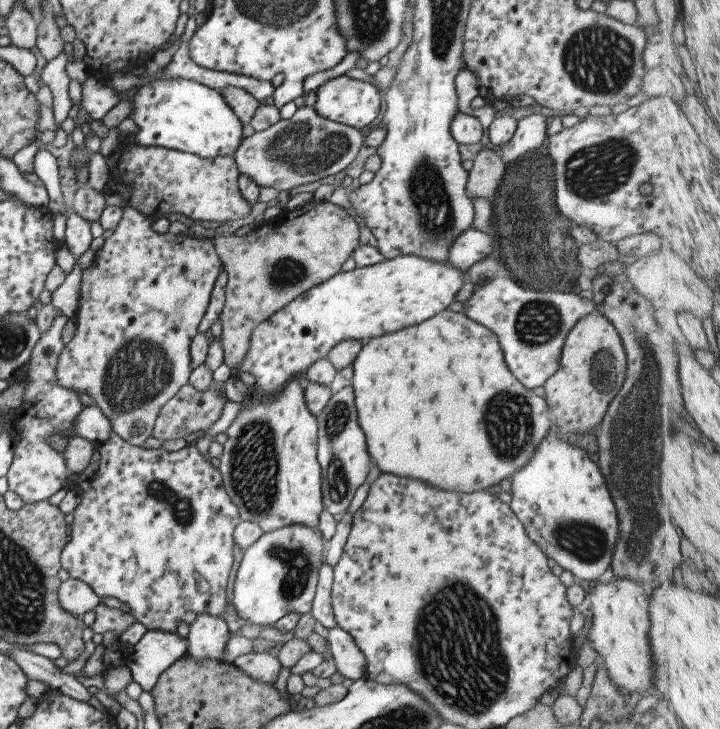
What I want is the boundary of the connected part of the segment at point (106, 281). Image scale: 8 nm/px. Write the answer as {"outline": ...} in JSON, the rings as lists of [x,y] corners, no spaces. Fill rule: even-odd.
{"outline":[[[126,207],[116,230],[96,252],[93,263],[82,269],[76,331],[72,340],[63,346],[57,362],[57,381],[61,387],[92,396],[111,422],[112,430],[127,443],[141,447],[152,436],[162,406],[189,382],[193,371],[189,348],[199,332],[200,321],[222,270],[212,240],[192,239],[186,233],[156,233],[148,217]]]}

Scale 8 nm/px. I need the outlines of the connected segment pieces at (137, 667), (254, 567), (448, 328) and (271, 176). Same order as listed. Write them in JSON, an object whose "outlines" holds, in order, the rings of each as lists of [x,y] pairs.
{"outlines":[[[[147,630],[133,646],[126,666],[129,667],[133,680],[143,690],[151,692],[159,674],[186,652],[187,638],[180,637],[177,632]]],[[[302,525],[264,533],[245,551],[238,566],[232,590],[236,614],[250,624],[274,624],[283,616],[310,614],[317,587],[320,565],[325,560],[325,543],[319,528]]],[[[440,311],[422,324],[370,339],[354,359],[353,369],[351,387],[355,394],[357,421],[363,433],[366,434],[365,443],[372,465],[378,467],[381,474],[388,473],[397,477],[419,480],[441,491],[459,493],[486,491],[490,486],[500,484],[504,478],[512,478],[515,472],[525,467],[530,462],[530,456],[534,456],[539,444],[542,444],[552,428],[552,418],[549,410],[546,409],[545,398],[524,388],[518,380],[514,380],[514,376],[510,374],[504,362],[496,336],[484,326],[472,322],[464,312]]],[[[298,107],[296,112],[290,119],[280,119],[278,122],[275,122],[272,126],[266,127],[263,131],[256,131],[251,136],[248,136],[245,139],[242,139],[241,145],[238,150],[233,154],[232,158],[235,160],[238,172],[240,175],[247,176],[248,179],[252,179],[260,188],[274,188],[274,190],[292,190],[296,186],[302,186],[302,184],[308,184],[309,182],[316,182],[321,178],[326,178],[330,174],[336,174],[341,170],[344,170],[347,166],[350,166],[350,163],[358,156],[360,148],[364,143],[365,138],[362,136],[358,129],[354,127],[349,127],[348,125],[334,122],[333,120],[326,119],[322,117],[315,111],[312,107]]]]}

